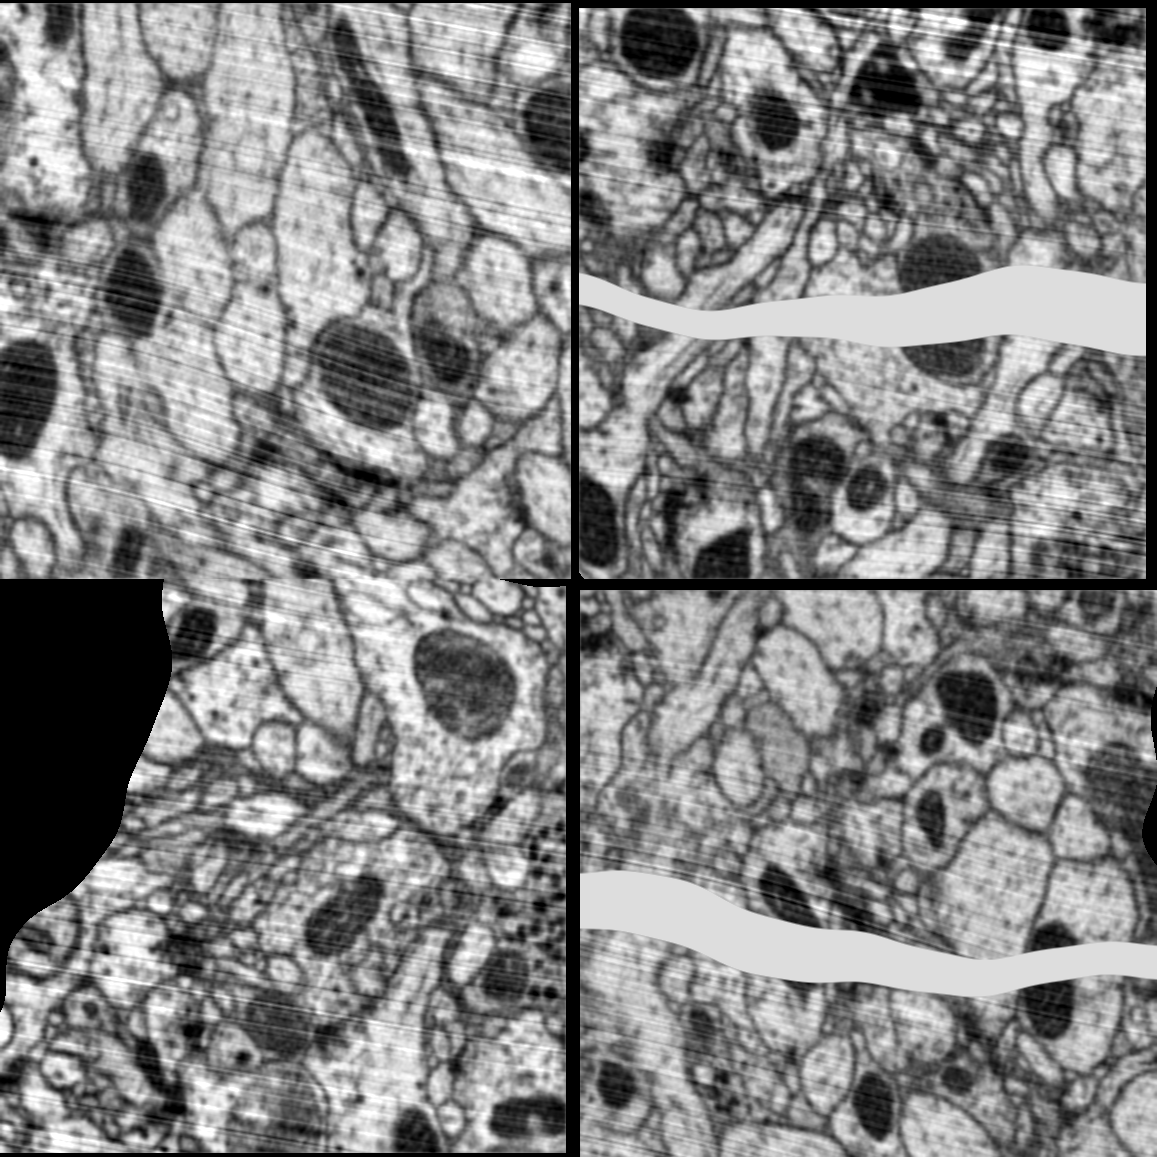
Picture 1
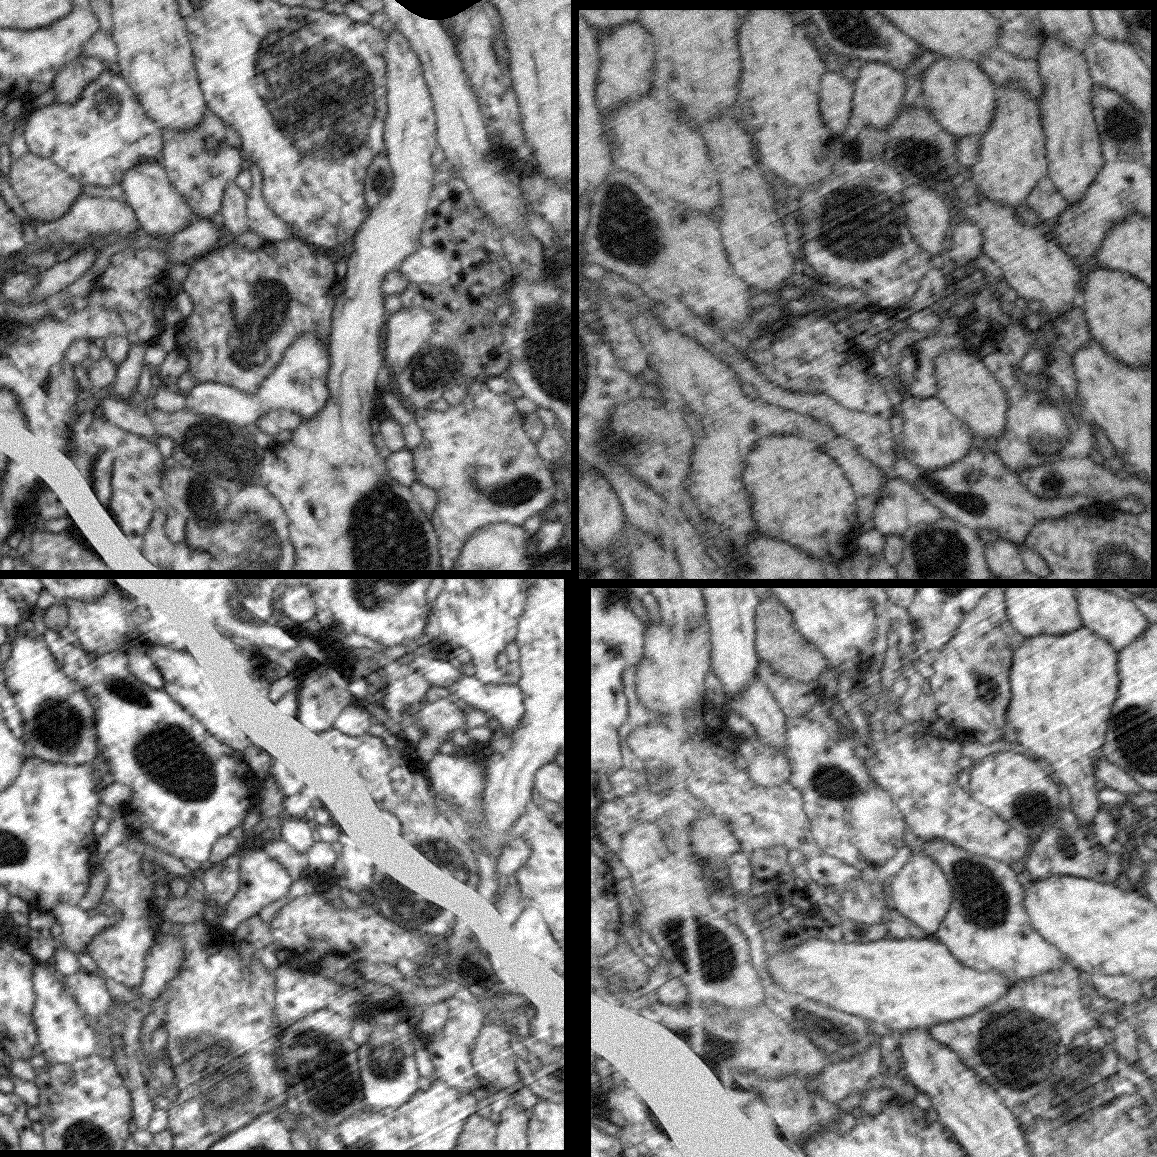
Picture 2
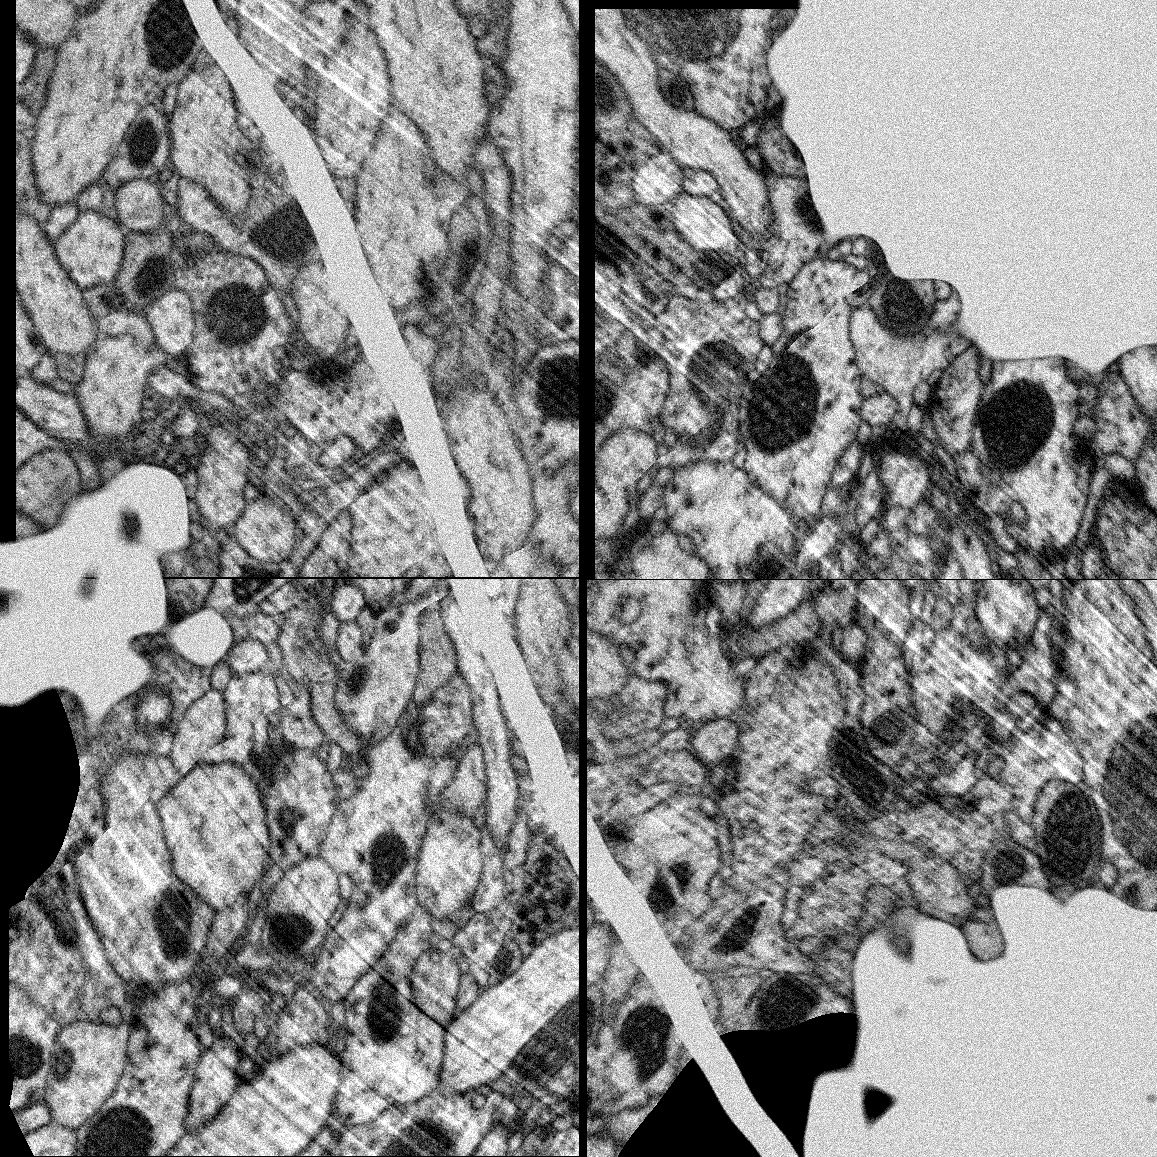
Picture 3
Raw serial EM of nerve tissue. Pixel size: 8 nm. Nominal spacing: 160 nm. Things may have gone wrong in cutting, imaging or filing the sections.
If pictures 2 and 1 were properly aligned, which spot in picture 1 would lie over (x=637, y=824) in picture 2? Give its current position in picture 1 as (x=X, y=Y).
(x=587, y=939)

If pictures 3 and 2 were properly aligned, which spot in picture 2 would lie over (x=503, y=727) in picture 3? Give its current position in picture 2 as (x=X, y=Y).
(x=725, y=720)

